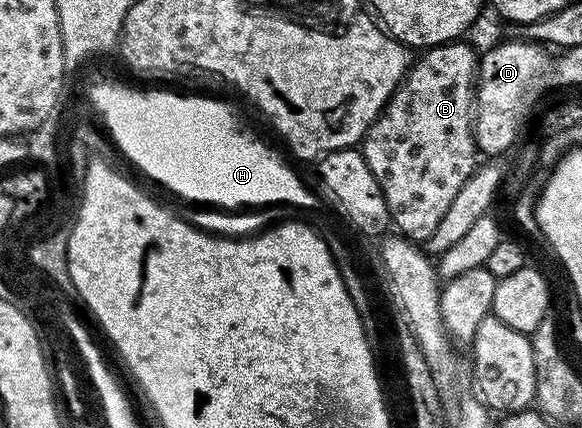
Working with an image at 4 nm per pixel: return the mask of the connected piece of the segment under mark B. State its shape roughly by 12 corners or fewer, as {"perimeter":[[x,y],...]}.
{"perimeter":[[430,46],[362,139],[427,243],[477,169],[477,51]]}

